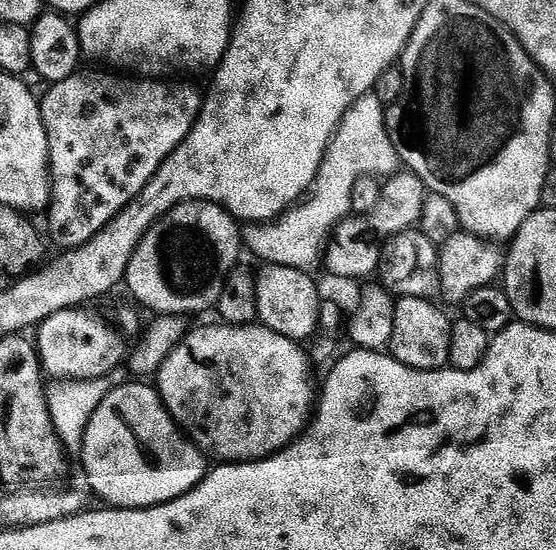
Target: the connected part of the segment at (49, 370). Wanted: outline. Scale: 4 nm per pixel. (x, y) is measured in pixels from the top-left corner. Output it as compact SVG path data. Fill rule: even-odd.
M89 309L60 311L41 322L35 331L35 346L44 372L57 381L101 381L127 359L127 347L116 326L108 327Z

